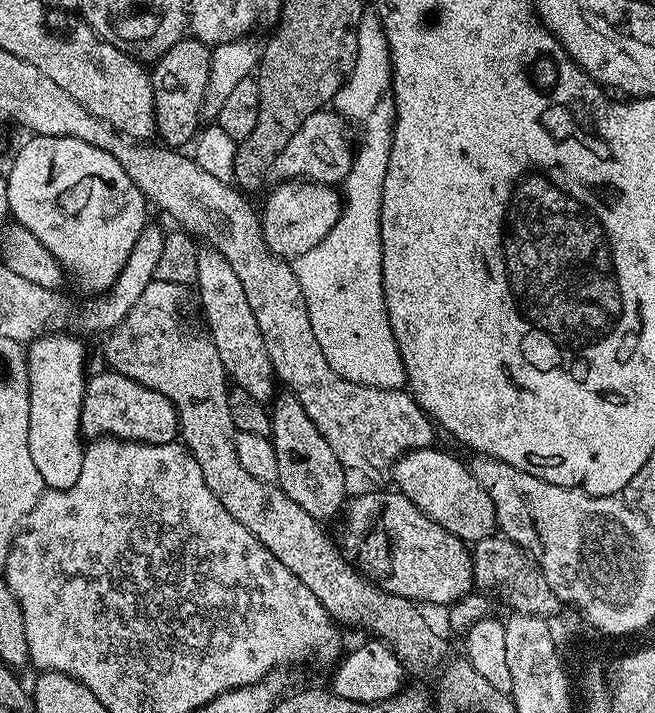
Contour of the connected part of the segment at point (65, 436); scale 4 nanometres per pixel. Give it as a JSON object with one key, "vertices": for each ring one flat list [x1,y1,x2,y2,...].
{"vertices":[[48,334,37,338,27,345,26,359,28,361,28,393,30,394,30,430,28,431,28,445,30,458,38,474,42,474,45,489,57,492,66,490,78,482,78,474,82,474,82,458,85,445,80,444,82,433,80,418,82,416,82,398,86,383,84,372,84,344,72,336,64,334]]}

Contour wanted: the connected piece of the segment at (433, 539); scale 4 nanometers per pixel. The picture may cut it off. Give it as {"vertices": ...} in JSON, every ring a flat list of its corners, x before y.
{"vertices":[[398,490,391,491,392,492,364,492,361,496,353,495,351,499,347,501,346,511,342,516,342,521,344,520,343,551,350,557,351,563,355,565,361,573,366,574,368,579,375,582,384,592,398,594,402,598,413,602,419,602,421,605,444,604,444,606,451,606,455,604,455,602,463,598,463,596,471,593,474,588,472,582,472,553,469,545,465,543,465,541,459,540,454,534,450,534,442,526,438,526,438,522,434,522,426,514,422,514,422,510,418,510,414,506,414,502,410,502,410,498,406,498]]}

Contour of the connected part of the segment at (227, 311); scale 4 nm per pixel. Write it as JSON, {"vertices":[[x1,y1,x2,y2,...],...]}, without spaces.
{"vertices":[[211,246,200,248,195,288,200,295,204,320,208,323,207,335,214,342,214,350,218,350,218,358,222,358,229,381,250,394,251,398,261,402,271,401,278,381,270,354,266,354,266,342,262,342,262,330,258,330,258,322,250,311,250,302,242,291,242,282,238,282,230,262,226,262,226,258,222,258,222,254]]}

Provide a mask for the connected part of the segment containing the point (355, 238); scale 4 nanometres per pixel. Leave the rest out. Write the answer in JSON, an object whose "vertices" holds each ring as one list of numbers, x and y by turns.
{"vertices":[[365,14,360,19,360,25,356,27,356,37,356,64,350,70,344,87,338,90,334,101,335,111,339,112,353,129,360,128,354,132,358,143,354,148,354,159,348,177,342,181,343,200,340,217,334,230,330,230,330,234,322,238,324,248,314,246,306,250,304,257,295,261,294,271,298,278,298,286,302,286,302,294,306,298,308,321,314,330,314,338,318,338,322,354,328,357,330,370,362,386,404,388,404,363,398,354,398,342,394,342,394,334,390,330,390,318,382,286,382,186,386,182,386,166,390,166,392,127,396,125,396,103,389,94,392,87,392,55,388,52,384,28,376,15]]}

